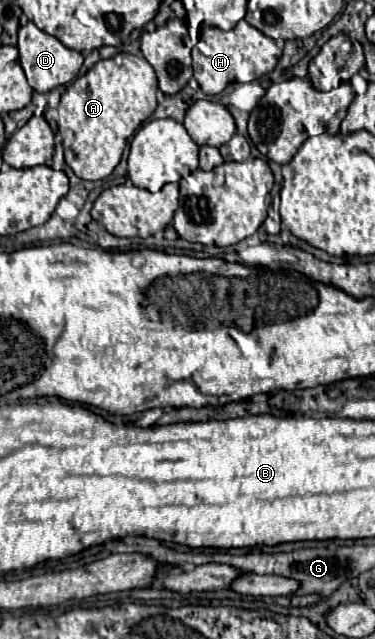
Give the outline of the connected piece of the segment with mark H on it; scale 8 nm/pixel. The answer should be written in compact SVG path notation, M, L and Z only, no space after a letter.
M239 21L231 31L221 31L217 27L201 27L199 43L193 47L193 75L205 95L219 95L229 83L249 83L265 73L273 71L281 49L273 39L263 35L259 29L251 27L247 21Z

